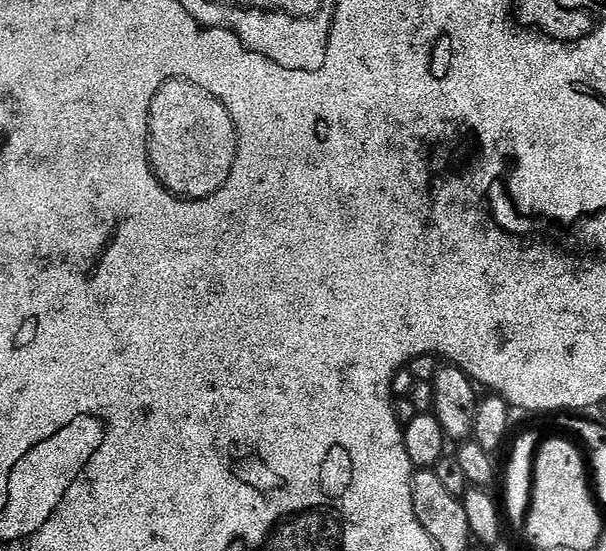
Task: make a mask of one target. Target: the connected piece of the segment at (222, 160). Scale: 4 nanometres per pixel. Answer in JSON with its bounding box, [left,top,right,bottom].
[145,77,243,206]

